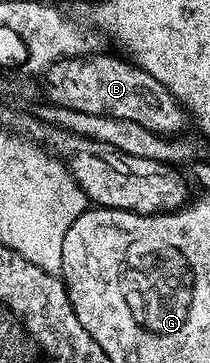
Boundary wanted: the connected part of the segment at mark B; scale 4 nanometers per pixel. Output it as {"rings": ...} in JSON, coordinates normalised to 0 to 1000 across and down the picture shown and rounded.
{"rings":[[[448,146],[376,163],[286,163],[205,198],[205,262],[262,295],[376,300],[376,311],[505,317],[586,333],[643,333],[743,372],[838,375],[881,350],[890,309],[800,245],[757,234],[719,201],[610,160],[548,163],[505,146]]]}

